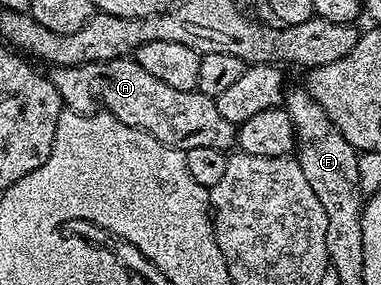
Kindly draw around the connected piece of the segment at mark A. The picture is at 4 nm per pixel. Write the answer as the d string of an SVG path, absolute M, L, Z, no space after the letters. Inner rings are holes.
M135 57L53 67L48 77L69 109L91 113L103 107L107 113L122 120L122 124L130 124L175 150L218 148L228 152L236 146L237 127L232 126L222 112L218 112L216 99L197 89L182 92L182 88L170 88L170 84L150 76L150 72L146 72ZM100 102L104 106L100 106Z

